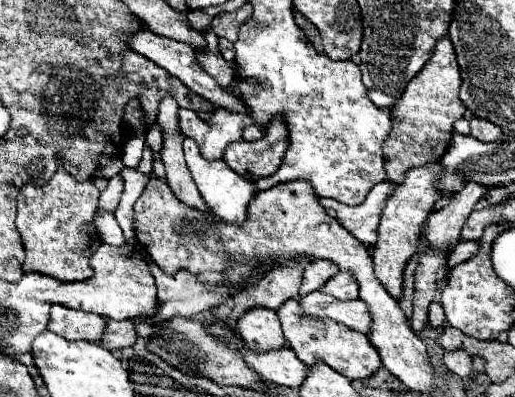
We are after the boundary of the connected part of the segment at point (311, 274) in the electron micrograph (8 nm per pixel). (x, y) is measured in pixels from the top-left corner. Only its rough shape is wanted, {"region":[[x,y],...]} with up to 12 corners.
{"region":[[313,260],[303,272],[299,296],[319,286],[339,272],[335,262]]}

